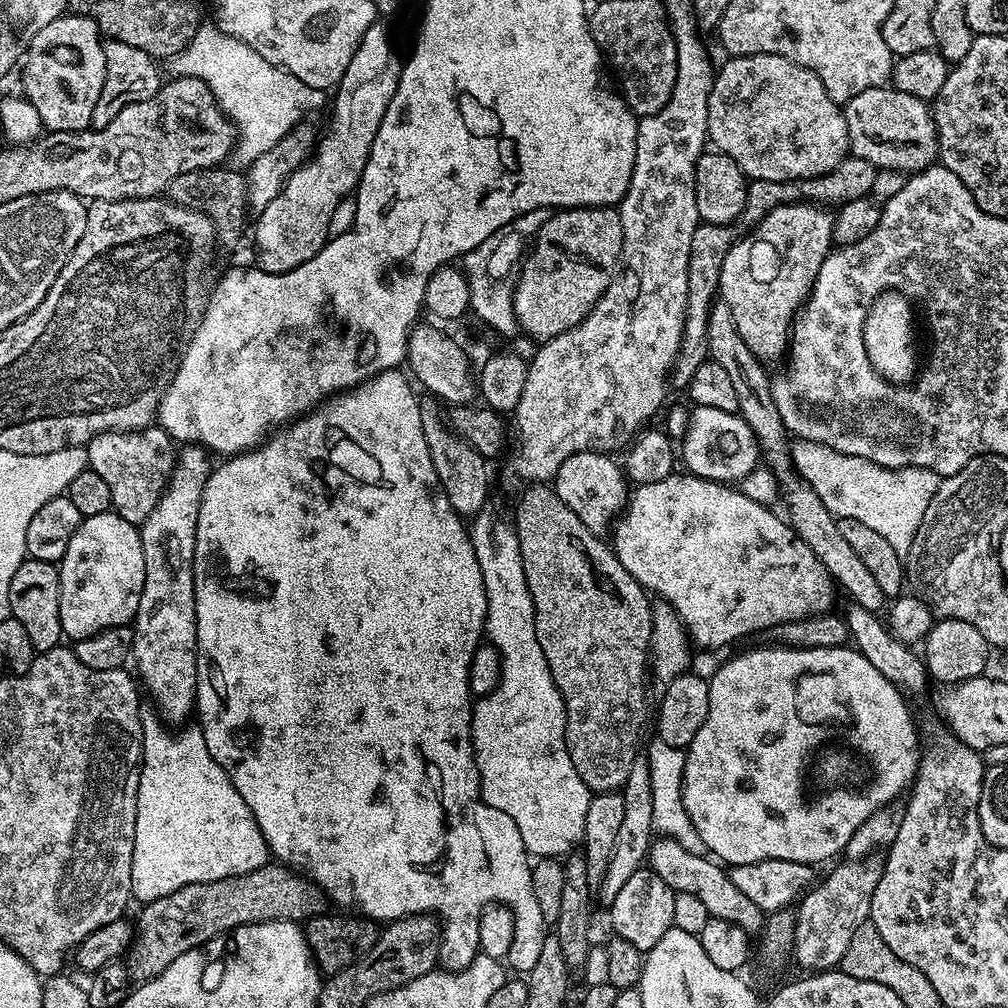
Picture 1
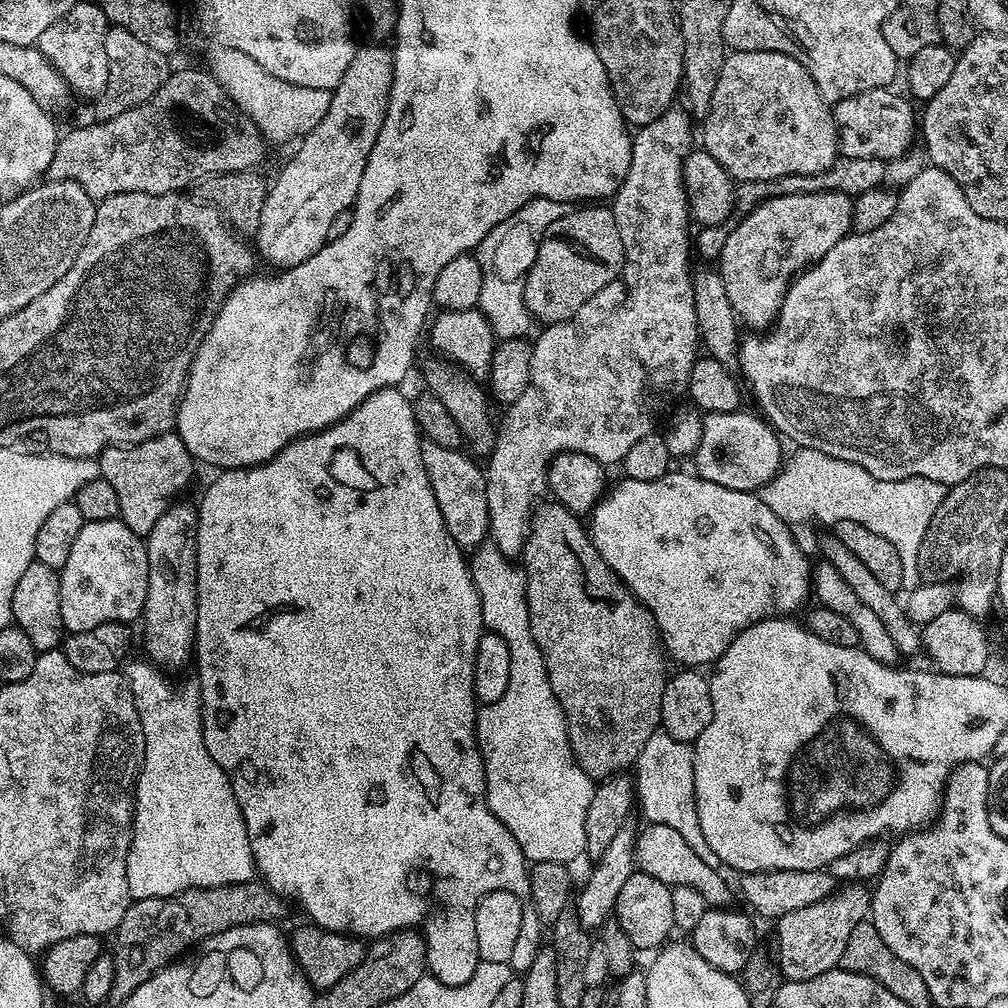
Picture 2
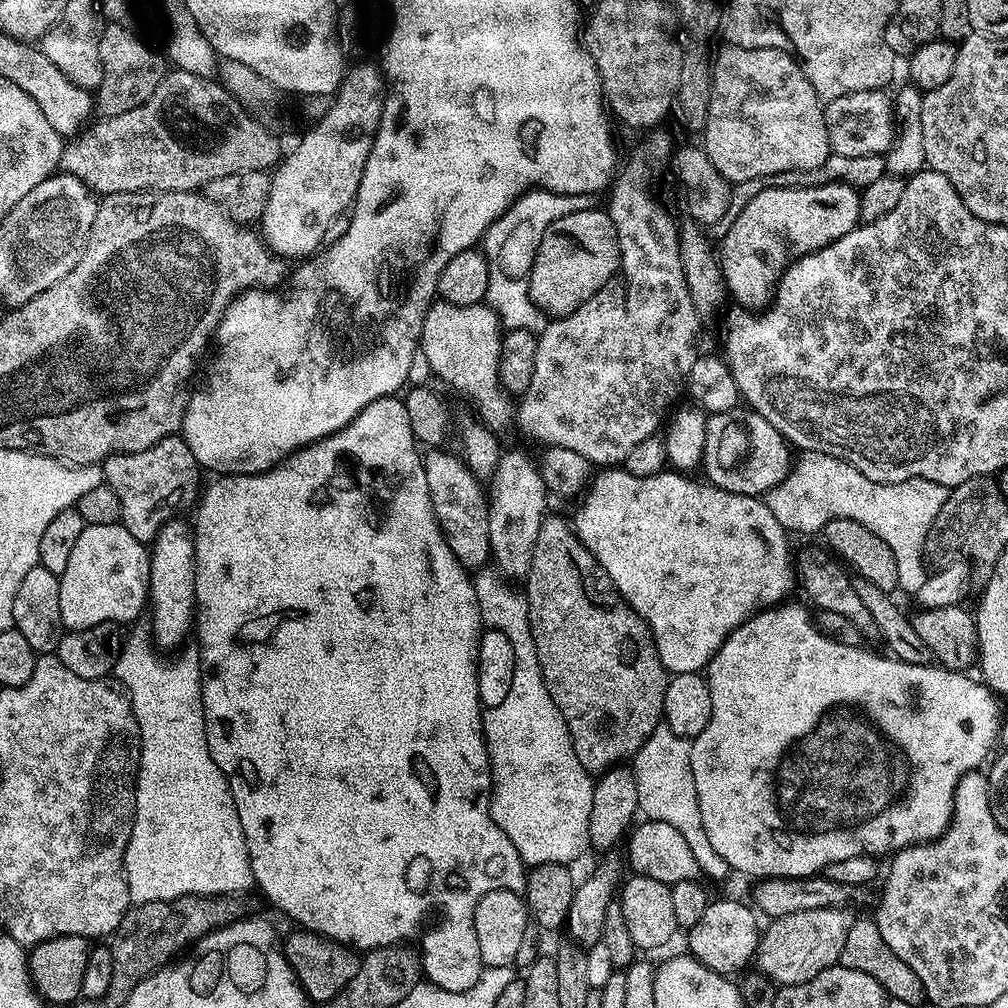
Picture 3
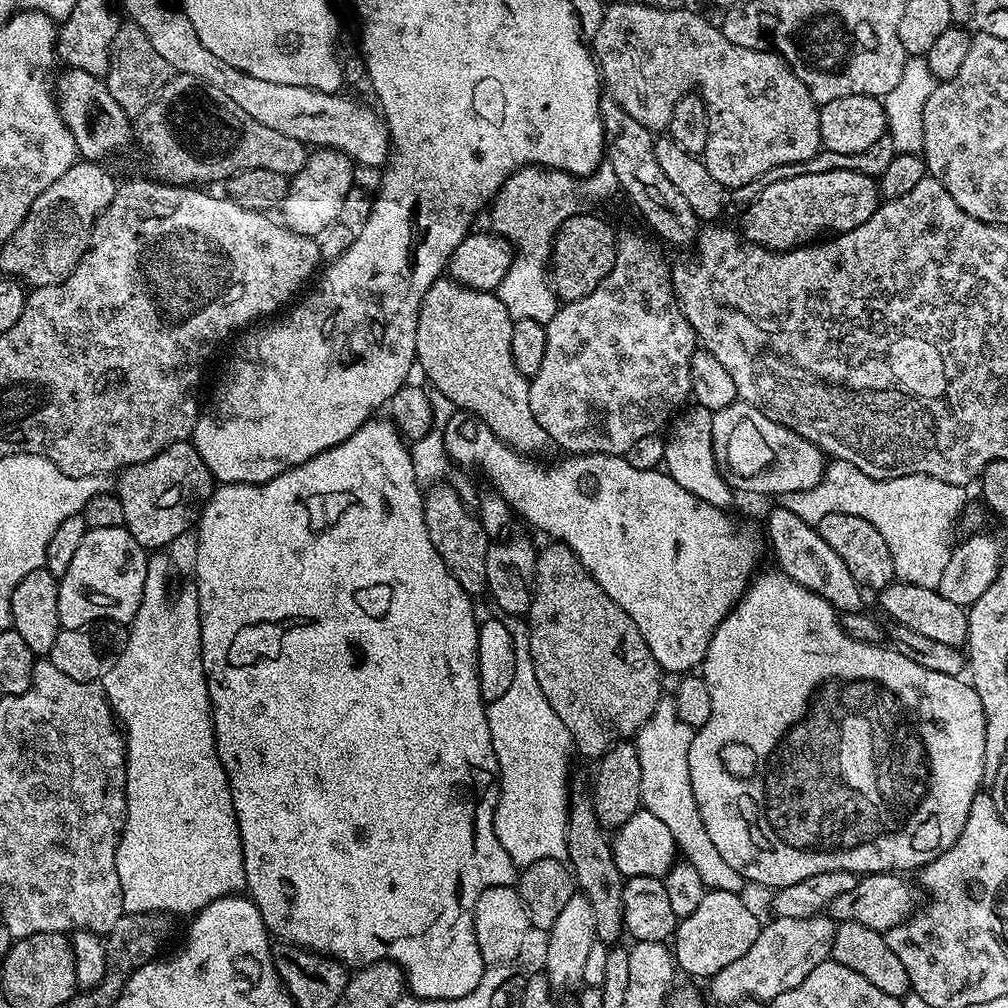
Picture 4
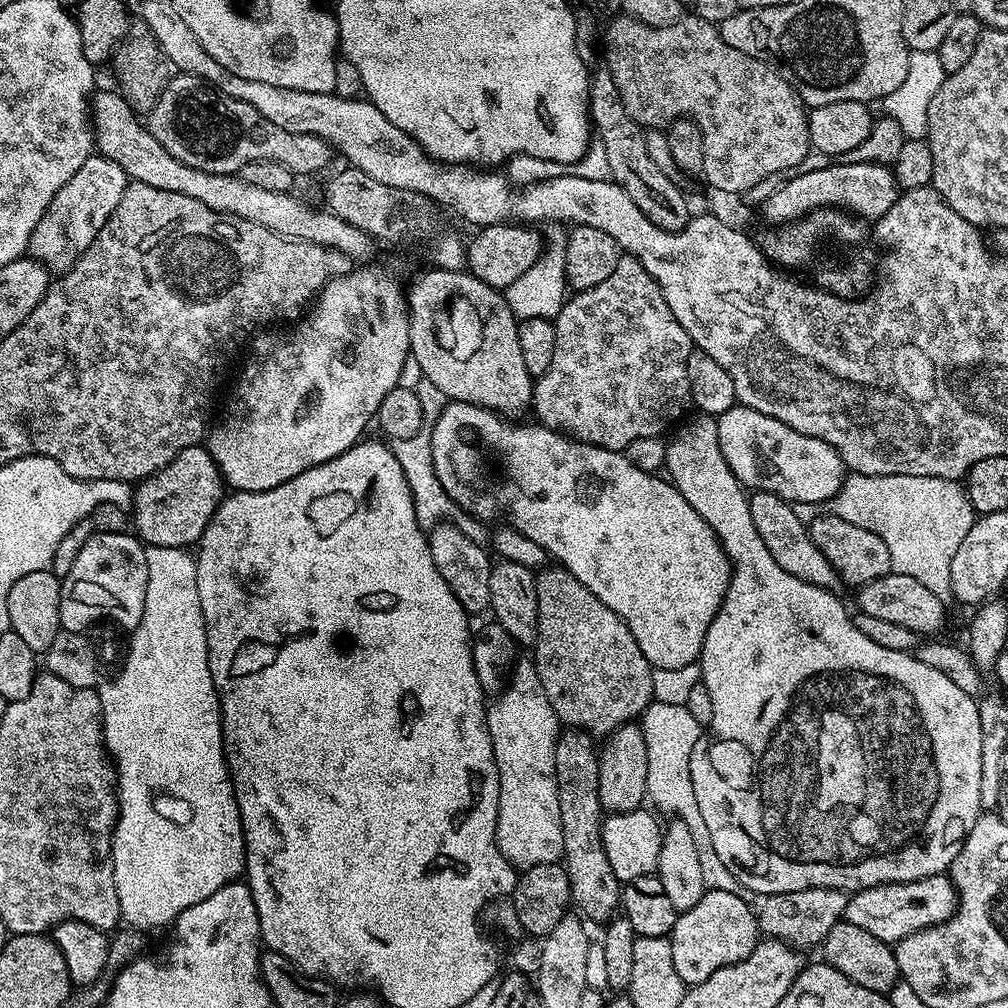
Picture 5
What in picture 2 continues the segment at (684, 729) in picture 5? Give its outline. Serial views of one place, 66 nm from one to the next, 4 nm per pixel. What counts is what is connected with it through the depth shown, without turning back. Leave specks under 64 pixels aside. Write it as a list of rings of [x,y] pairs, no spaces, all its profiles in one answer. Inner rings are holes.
[[[658,730],[646,738],[646,746],[638,754],[634,765],[634,783],[638,808],[644,811],[645,821],[648,824],[671,826],[686,843],[706,862],[706,866],[714,869],[721,867],[718,854],[710,850],[706,842],[706,834],[702,834],[702,826],[698,822],[696,809],[696,795],[694,794],[694,754],[693,745],[684,744],[678,738],[670,738],[670,734]]]

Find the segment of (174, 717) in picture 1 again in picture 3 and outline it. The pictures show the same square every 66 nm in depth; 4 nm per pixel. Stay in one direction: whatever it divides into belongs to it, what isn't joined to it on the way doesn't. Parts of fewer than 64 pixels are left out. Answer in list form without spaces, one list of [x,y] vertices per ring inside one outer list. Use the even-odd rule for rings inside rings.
[[[168,520],[150,545],[148,562],[148,600],[152,620],[150,626],[159,644],[176,644],[191,629],[196,606],[196,542],[194,532],[180,521]]]

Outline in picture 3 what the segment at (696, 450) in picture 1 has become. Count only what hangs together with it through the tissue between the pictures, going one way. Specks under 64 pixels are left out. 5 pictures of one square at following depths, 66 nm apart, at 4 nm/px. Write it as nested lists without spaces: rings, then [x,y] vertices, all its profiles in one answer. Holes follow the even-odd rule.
[[[737,406],[728,412],[713,412],[708,416],[702,472],[708,475],[705,476],[707,483],[714,484],[717,488],[743,496],[763,497],[788,477],[794,463],[794,456],[788,451],[790,451],[788,441],[781,432],[774,430],[774,426],[770,426],[770,422],[766,422],[766,418],[762,418],[747,406]]]

